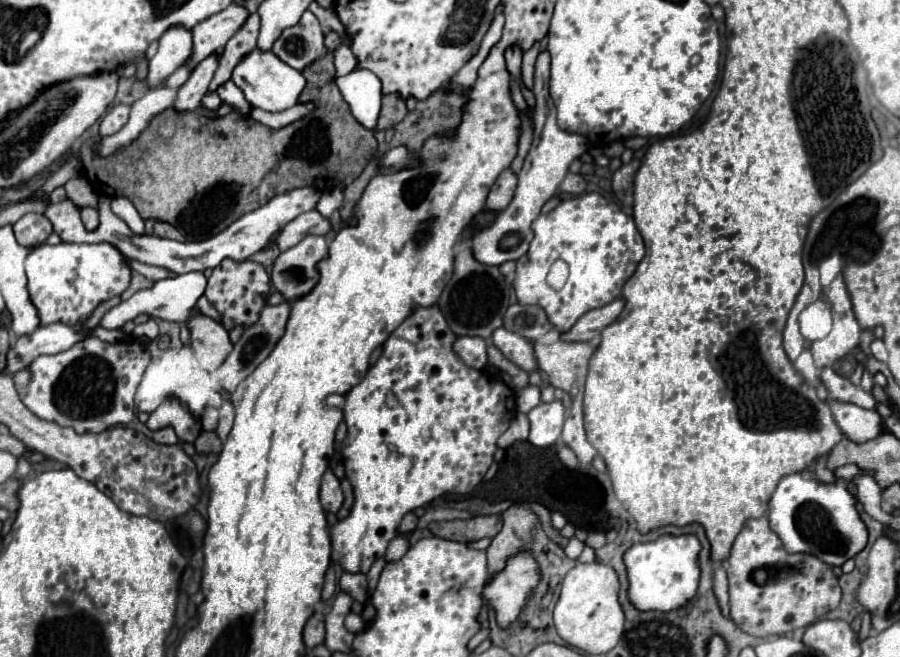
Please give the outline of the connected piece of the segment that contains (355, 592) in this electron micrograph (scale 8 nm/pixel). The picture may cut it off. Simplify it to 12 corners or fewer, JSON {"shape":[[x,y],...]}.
{"shape":[[343,571],[341,591],[359,603],[367,599],[363,573]]}

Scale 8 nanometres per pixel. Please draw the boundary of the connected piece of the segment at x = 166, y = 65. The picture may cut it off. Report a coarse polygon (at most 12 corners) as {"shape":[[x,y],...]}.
{"shape":[[171,27],[159,39],[145,83],[161,85],[189,57],[189,31]]}

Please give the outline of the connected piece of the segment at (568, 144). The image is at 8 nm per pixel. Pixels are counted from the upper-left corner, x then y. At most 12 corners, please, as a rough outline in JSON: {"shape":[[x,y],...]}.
{"shape":[[549,51],[535,63],[533,145],[515,197],[471,239],[483,265],[517,261],[583,135],[561,131]]}

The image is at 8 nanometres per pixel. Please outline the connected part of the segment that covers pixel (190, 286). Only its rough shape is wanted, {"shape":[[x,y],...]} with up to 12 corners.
{"shape":[[203,271],[155,281],[111,307],[99,327],[121,329],[137,315],[175,321],[181,341],[205,293]]}

